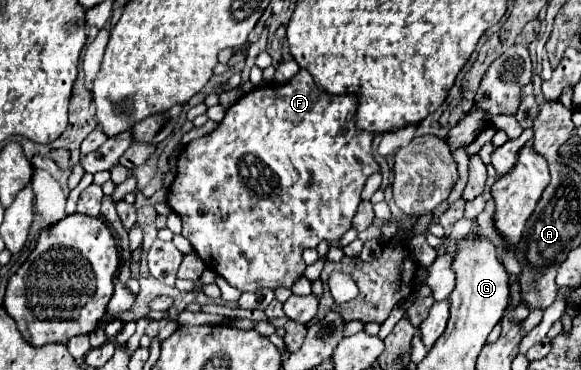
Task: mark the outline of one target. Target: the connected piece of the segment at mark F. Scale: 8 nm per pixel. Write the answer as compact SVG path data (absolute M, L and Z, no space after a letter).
M300 69L286 83L266 83L266 85L254 87L250 93L244 93L228 109L222 123L210 135L194 139L186 145L186 149L182 151L182 155L178 159L176 179L172 181L172 185L168 189L168 205L172 207L174 213L180 215L182 235L192 243L194 251L206 263L208 269L212 269L220 277L226 277L240 291L256 291L260 287L270 287L270 289L286 287L286 289L290 289L292 283L304 271L302 251L306 247L316 247L322 239L340 239L352 227L352 217L354 217L354 213L362 201L360 193L364 189L364 183L370 175L380 171L380 165L374 159L374 149L372 149L374 135L370 131L356 127L356 109L358 109L358 97L356 95L326 93L326 91L318 89L318 85L314 83L314 77L306 69Z

